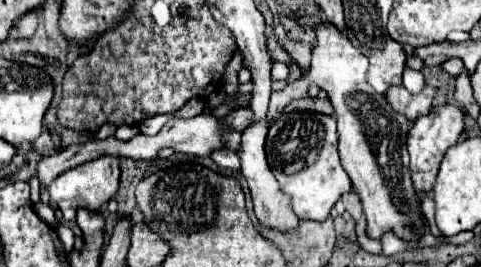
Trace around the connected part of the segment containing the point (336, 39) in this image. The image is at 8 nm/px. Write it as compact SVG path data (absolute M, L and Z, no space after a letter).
M318 23L314 27L318 45L312 51L312 65L306 75L280 93L272 93L272 101L268 107L268 117L282 113L282 107L304 99L308 95L310 85L318 85L330 99L334 107L334 117L338 123L338 139L340 139L340 159L342 167L352 179L352 189L358 193L364 215L368 221L366 233L372 239L380 239L384 233L392 231L396 237L418 243L420 235L426 233L426 217L416 197L416 189L412 185L412 173L408 165L406 151L406 131L410 129L410 121L396 113L384 95L376 93L372 85L366 81L368 73L368 57L364 57L332 23Z

